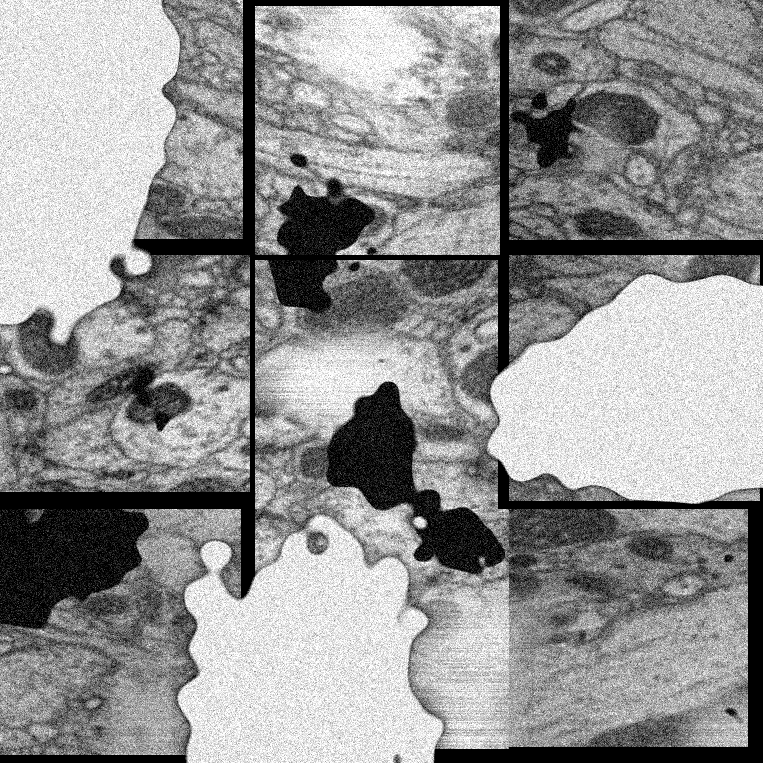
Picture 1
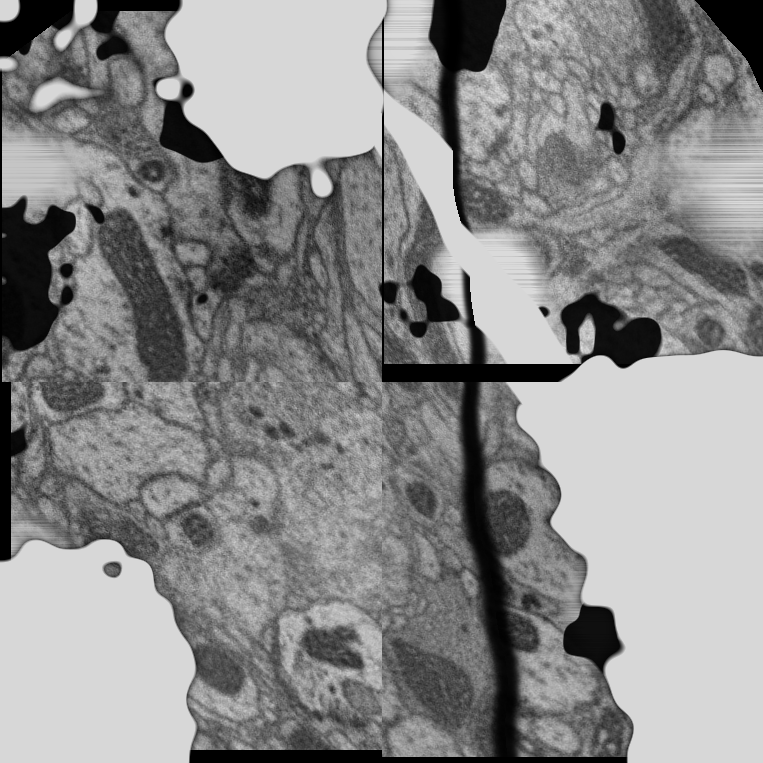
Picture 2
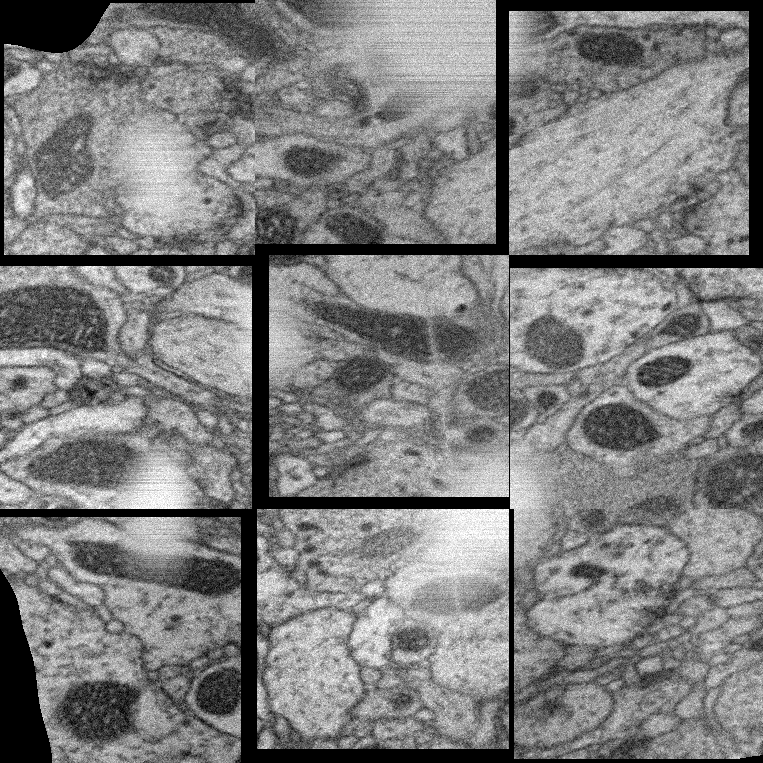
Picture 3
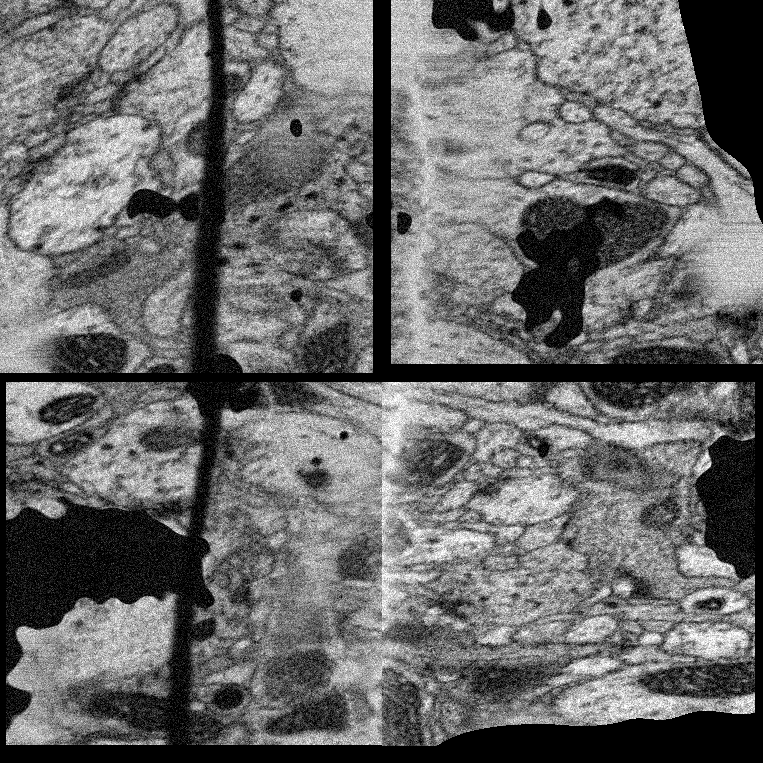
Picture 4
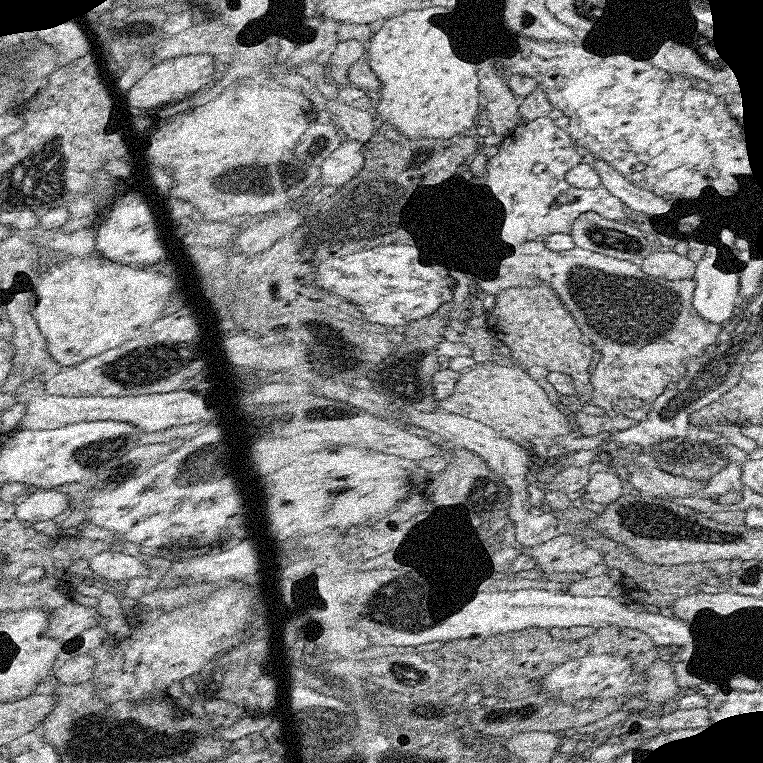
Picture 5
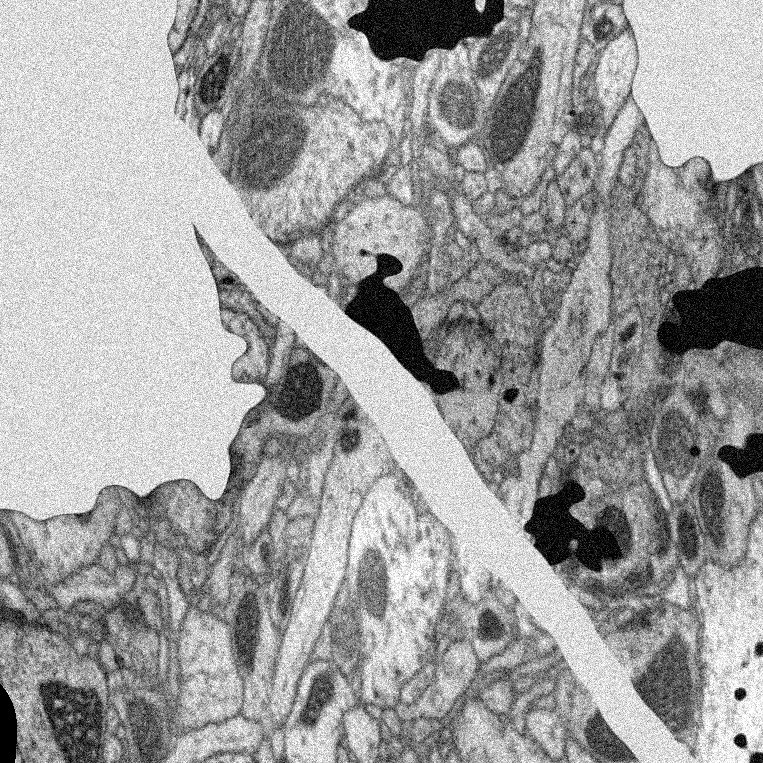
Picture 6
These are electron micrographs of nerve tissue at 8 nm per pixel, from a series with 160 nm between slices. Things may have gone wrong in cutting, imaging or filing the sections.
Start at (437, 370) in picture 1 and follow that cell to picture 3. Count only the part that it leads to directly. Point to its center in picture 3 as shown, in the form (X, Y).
(721, 537)

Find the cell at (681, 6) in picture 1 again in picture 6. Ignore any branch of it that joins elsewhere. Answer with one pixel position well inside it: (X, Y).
(379, 246)

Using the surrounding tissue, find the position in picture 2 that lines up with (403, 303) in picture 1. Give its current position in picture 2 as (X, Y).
(465, 729)

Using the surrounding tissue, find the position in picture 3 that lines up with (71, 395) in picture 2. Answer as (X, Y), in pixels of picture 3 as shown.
(231, 691)

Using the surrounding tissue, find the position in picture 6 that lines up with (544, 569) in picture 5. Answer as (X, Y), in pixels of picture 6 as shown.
(565, 214)

